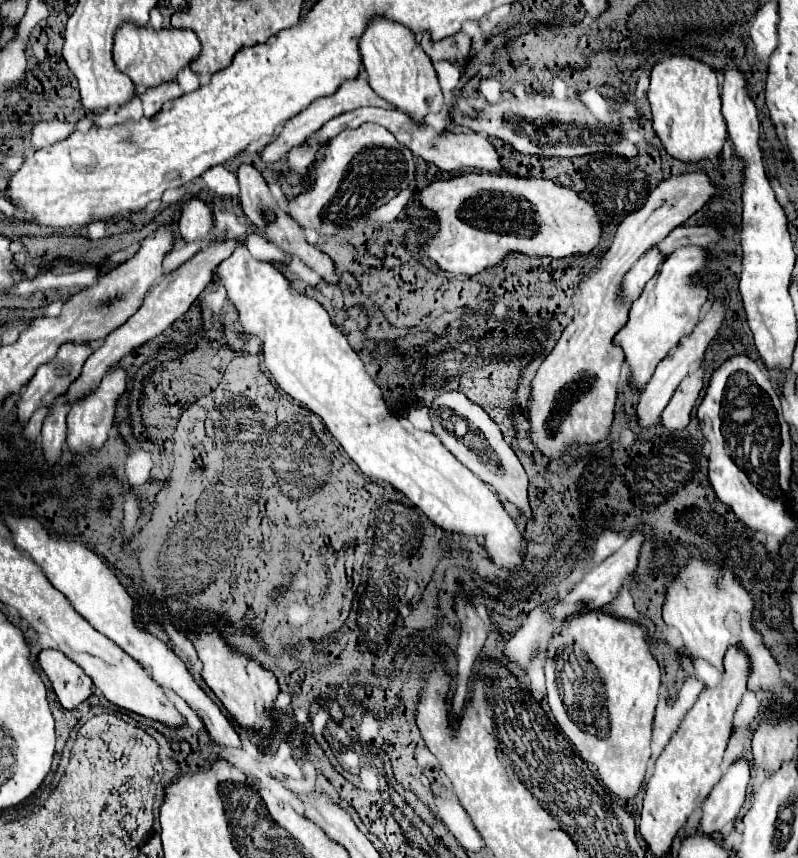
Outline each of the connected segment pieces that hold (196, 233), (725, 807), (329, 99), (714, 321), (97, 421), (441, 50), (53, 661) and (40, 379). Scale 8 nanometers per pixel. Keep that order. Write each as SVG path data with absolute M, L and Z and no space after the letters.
M192 198L182 208L178 228L186 242L194 242L194 240L210 236L212 228L214 228L214 218L212 218L210 208L202 200Z
M734 760L720 778L720 782L712 788L708 800L704 802L704 812L700 820L700 830L704 834L722 832L722 828L738 816L750 780L750 768L750 760Z
M358 76L354 80L346 80L346 84L340 84L338 92L330 94L330 96L324 96L322 100L314 100L310 104L310 108L302 110L298 116L294 116L294 120L288 120L288 124L284 126L284 130L274 136L274 140L264 148L262 152L262 160L264 162L278 162L280 158L286 156L286 152L290 148L296 148L298 144L302 144L302 140L306 140L310 134L314 134L318 128L322 128L322 124L326 124L328 120L332 120L334 116L340 116L344 112L350 112L350 110L356 110L360 106L380 106L380 108L394 108L392 104L386 104L386 100L382 100L368 84L368 80L364 76Z
M722 300L710 304L710 306L704 310L700 322L696 324L696 328L694 328L688 336L684 336L684 338L676 344L676 348L670 350L668 356L656 366L656 372L654 372L652 380L646 384L646 388L644 388L642 396L640 396L640 404L638 404L638 428L640 428L640 430L642 430L642 428L650 428L650 426L654 426L654 424L658 422L662 410L664 410L666 404L670 402L670 398L672 398L674 390L678 388L678 384L692 372L692 368L698 368L698 366L702 364L704 352L706 352L706 348L710 346L710 342L718 336L724 316L726 316L726 308L724 308Z
M114 368L104 376L104 380L100 380L100 384L88 396L78 398L74 400L74 404L70 404L70 414L68 414L68 446L70 448L80 448L80 450L102 448L102 444L108 440L108 432L116 416L116 404L120 396L126 392L126 384L128 384L126 370Z
M426 32L420 44L432 60L466 60L470 52L470 36L466 36L464 32L458 32L456 36L450 36L440 42L430 40L430 34Z
M44 650L40 652L38 662L48 680L52 682L60 704L66 710L74 710L80 702L88 700L94 694L92 680L76 662L66 658L62 652Z
M66 342L66 344L62 344L60 350L58 350L58 354L56 354L48 364L42 364L42 366L38 368L38 372L34 374L34 378L24 386L24 390L22 390L22 394L20 394L20 402L18 402L18 418L20 418L20 422L26 424L28 418L32 416L32 412L34 412L36 408L40 408L40 406L50 406L50 402L52 402L56 396L64 394L64 392L70 388L70 384L72 384L74 380L78 380L78 376L80 376L80 372L82 372L82 366L84 366L86 358L88 358L92 352L94 352L92 342Z

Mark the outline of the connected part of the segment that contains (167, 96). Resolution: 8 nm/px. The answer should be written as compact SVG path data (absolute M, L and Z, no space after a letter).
M170 80L166 84L160 84L160 86L154 86L154 88L148 88L148 92L142 96L142 104L144 104L144 116L154 116L164 102L168 100L174 100L182 96L182 88L178 84L178 80Z

